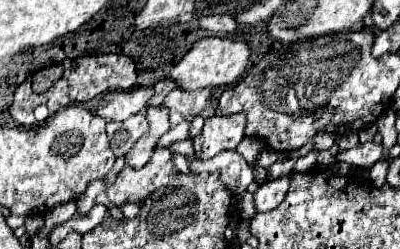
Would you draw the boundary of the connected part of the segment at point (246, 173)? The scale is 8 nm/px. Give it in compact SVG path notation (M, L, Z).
M222 151L220 155L208 159L208 161L188 161L188 169L192 173L200 171L220 171L222 181L226 181L228 189L236 195L242 195L246 187L254 181L254 171L248 167L246 159L238 155L236 151Z

